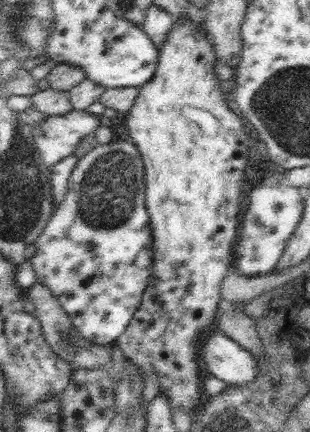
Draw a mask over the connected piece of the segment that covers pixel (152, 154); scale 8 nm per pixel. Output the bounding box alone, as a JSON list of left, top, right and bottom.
[114,16,250,416]

